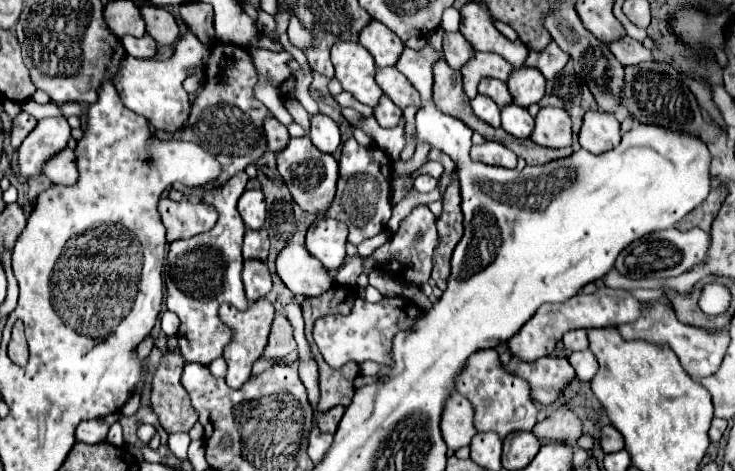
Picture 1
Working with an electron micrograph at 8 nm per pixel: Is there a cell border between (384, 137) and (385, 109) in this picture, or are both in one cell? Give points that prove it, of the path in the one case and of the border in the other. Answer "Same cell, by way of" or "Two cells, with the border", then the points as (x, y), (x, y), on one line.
Two cells, with the border (374, 117), (383, 128), (396, 128), (400, 123), (403, 123)

